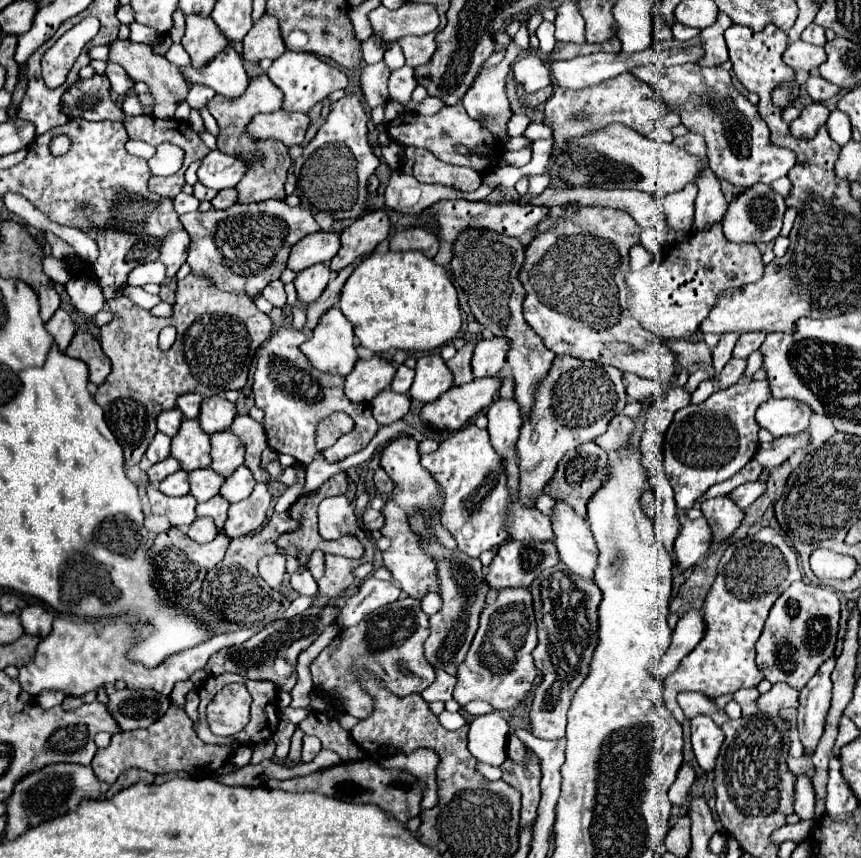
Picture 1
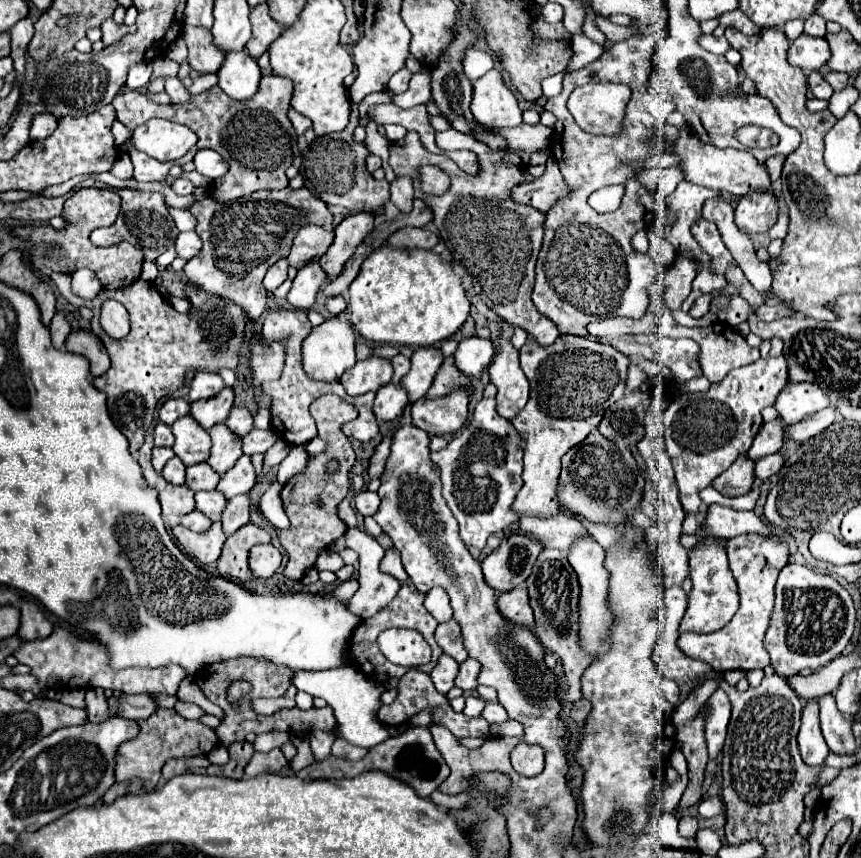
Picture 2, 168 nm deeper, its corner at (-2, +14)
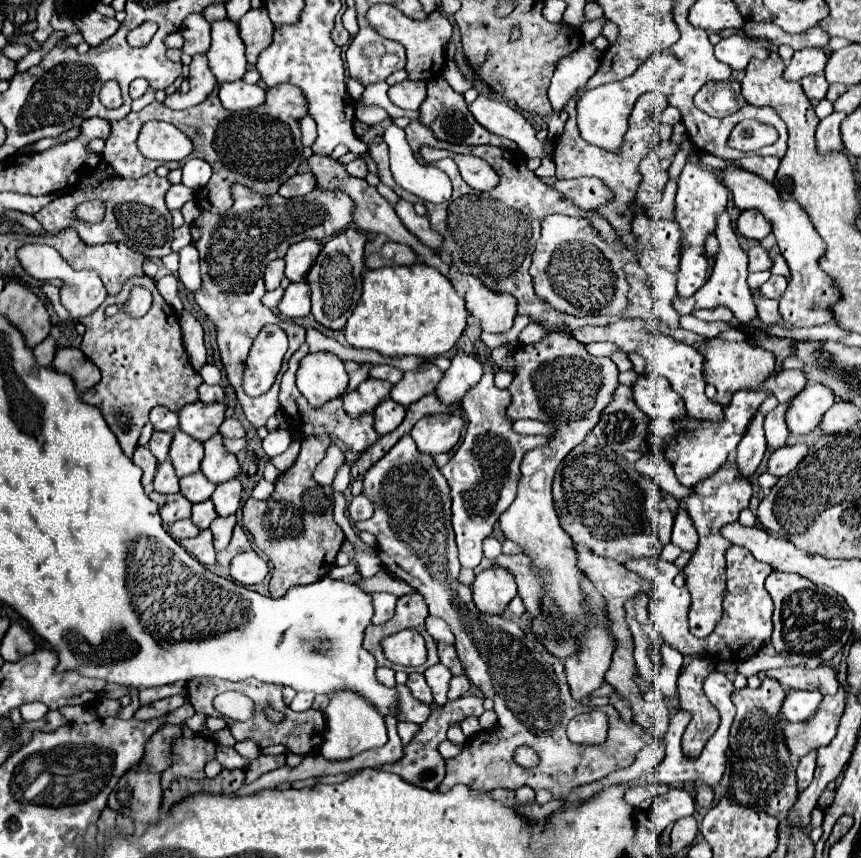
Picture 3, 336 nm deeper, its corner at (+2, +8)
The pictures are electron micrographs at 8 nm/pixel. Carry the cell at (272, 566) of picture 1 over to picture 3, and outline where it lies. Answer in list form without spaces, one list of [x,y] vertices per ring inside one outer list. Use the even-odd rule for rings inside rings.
[[[255,552],[237,554],[231,562],[231,578],[243,586],[255,586],[263,582],[267,572],[269,572],[267,562],[259,558]]]

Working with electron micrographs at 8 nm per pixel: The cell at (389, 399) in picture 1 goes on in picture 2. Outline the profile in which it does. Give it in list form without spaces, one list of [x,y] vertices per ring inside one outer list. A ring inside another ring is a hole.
[[[385,384],[383,388],[377,390],[375,402],[373,402],[373,412],[379,420],[389,422],[389,420],[397,418],[407,404],[409,404],[409,396],[401,384]]]

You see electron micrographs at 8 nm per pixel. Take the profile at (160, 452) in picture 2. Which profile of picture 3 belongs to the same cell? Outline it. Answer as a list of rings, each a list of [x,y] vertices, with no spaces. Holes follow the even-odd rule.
[[[137,446],[135,454],[133,454],[133,462],[143,470],[143,486],[151,484],[155,472],[157,472],[157,460],[149,452],[149,448],[147,446]]]

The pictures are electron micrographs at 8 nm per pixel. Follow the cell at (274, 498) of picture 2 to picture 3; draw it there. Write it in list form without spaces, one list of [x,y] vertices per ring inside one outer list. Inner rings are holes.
[[[261,480],[255,488],[253,488],[253,492],[251,492],[251,496],[253,498],[257,498],[257,500],[265,500],[265,498],[269,498],[271,496],[271,492],[273,492],[273,482],[269,482],[269,480]]]

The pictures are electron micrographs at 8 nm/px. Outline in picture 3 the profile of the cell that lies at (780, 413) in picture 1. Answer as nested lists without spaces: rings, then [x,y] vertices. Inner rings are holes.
[[[809,382],[801,394],[789,402],[787,426],[793,434],[805,436],[819,428],[823,414],[835,404],[835,396],[819,382]]]

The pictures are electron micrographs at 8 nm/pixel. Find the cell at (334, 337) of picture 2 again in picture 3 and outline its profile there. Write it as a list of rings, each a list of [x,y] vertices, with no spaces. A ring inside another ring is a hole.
[[[327,352],[307,354],[297,370],[297,388],[313,408],[339,398],[347,388],[347,380],[345,364]]]

